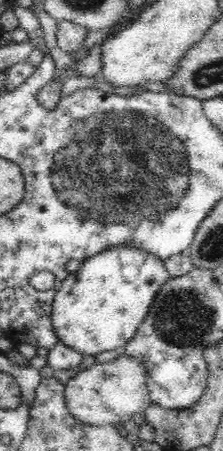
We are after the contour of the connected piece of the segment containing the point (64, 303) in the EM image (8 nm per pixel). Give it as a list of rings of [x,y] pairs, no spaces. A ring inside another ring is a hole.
[[[122,243],[104,249],[82,262],[78,271],[62,281],[61,287],[55,294],[51,321],[58,340],[80,354],[93,357],[118,346],[125,347],[148,316],[158,290],[168,280],[170,276],[165,261],[138,249],[132,243]]]

